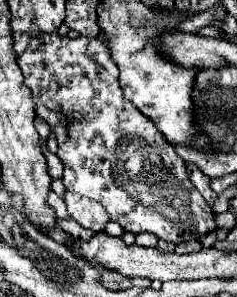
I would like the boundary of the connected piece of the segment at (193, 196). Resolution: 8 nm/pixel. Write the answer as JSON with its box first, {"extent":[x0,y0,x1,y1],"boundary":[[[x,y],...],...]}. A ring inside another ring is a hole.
{"extent":[17,33,215,241],"boundary":[[[43,33],[29,41],[25,53],[17,57],[25,75],[25,85],[33,91],[35,111],[45,119],[57,139],[59,159],[65,165],[63,185],[67,191],[99,201],[111,221],[117,221],[131,233],[153,233],[163,241],[199,241],[215,231],[215,217],[209,203],[191,183],[185,161],[167,143],[163,133],[149,121],[129,99],[123,97],[117,81],[119,69],[111,59],[107,45],[99,37],[61,37],[59,33]]]}

